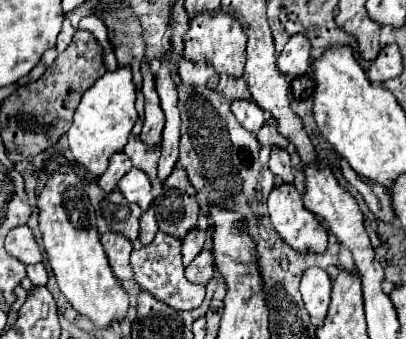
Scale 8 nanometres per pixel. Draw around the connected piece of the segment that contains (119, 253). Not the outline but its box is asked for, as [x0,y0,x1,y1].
[101,233,133,281]

